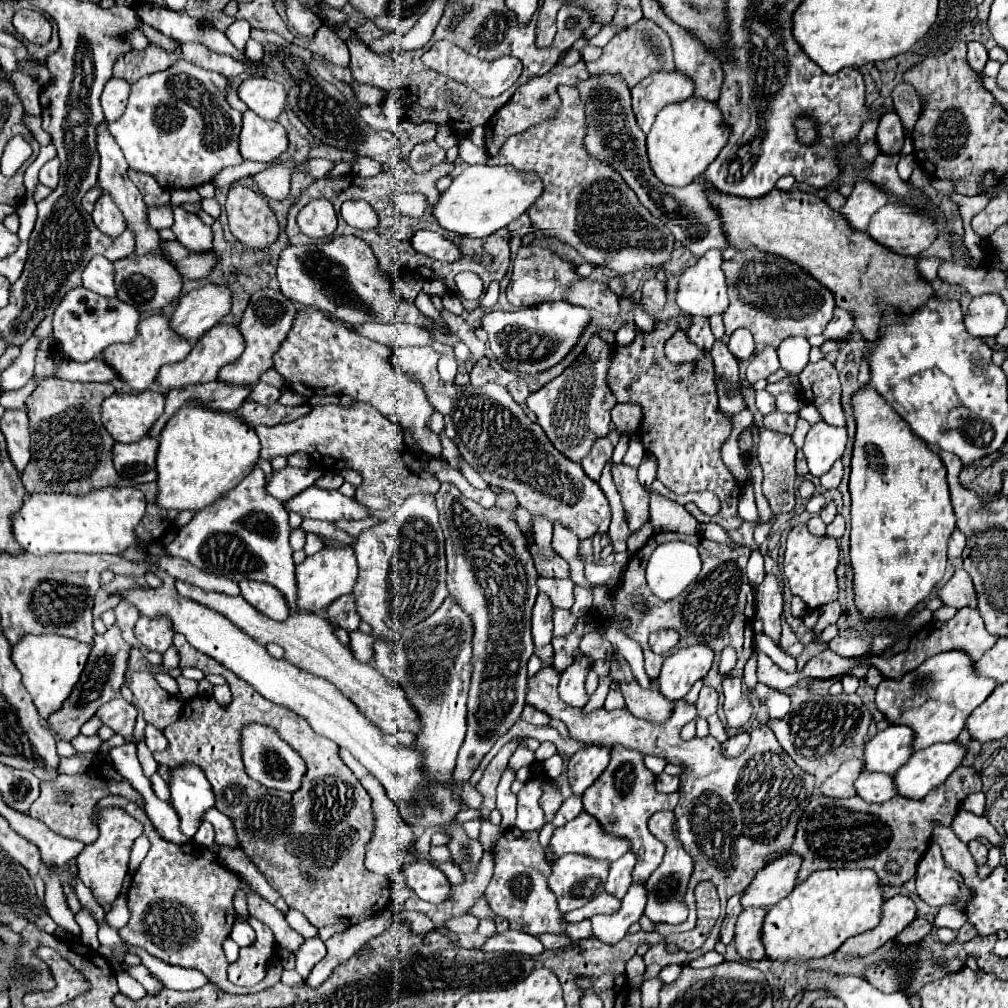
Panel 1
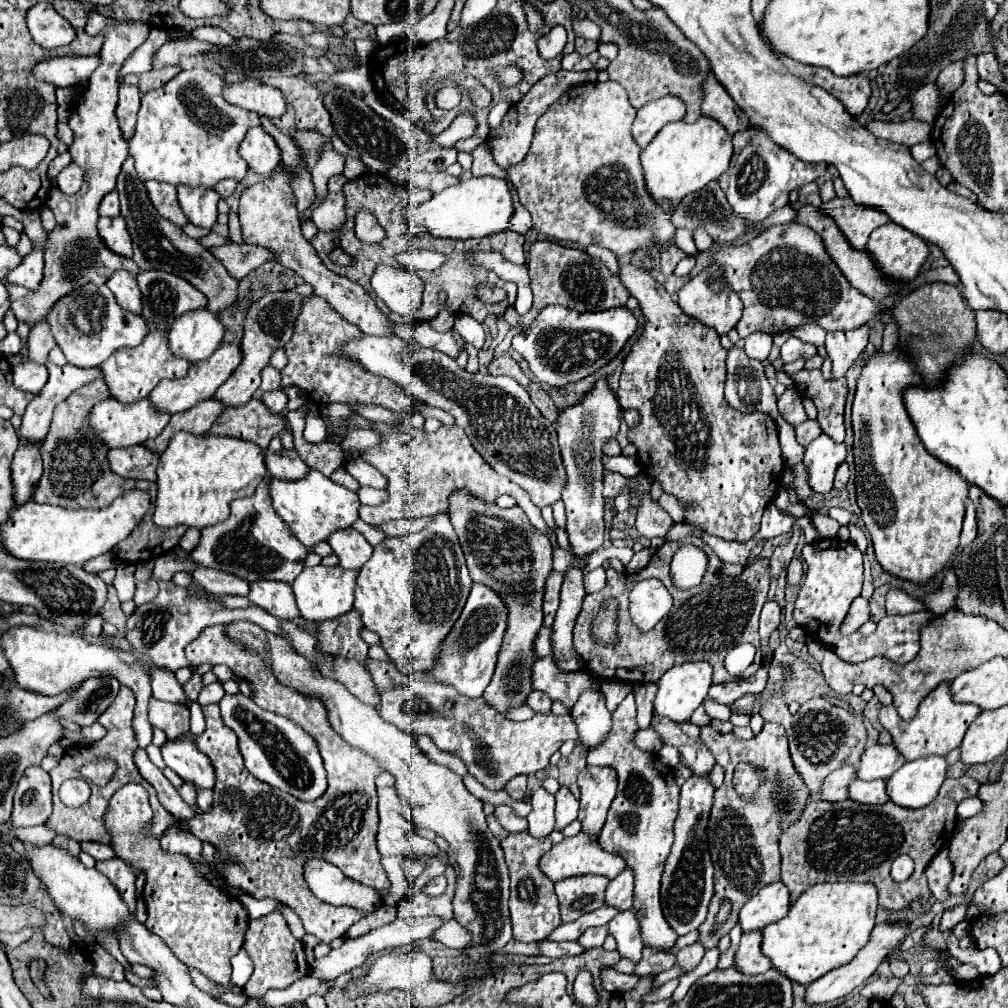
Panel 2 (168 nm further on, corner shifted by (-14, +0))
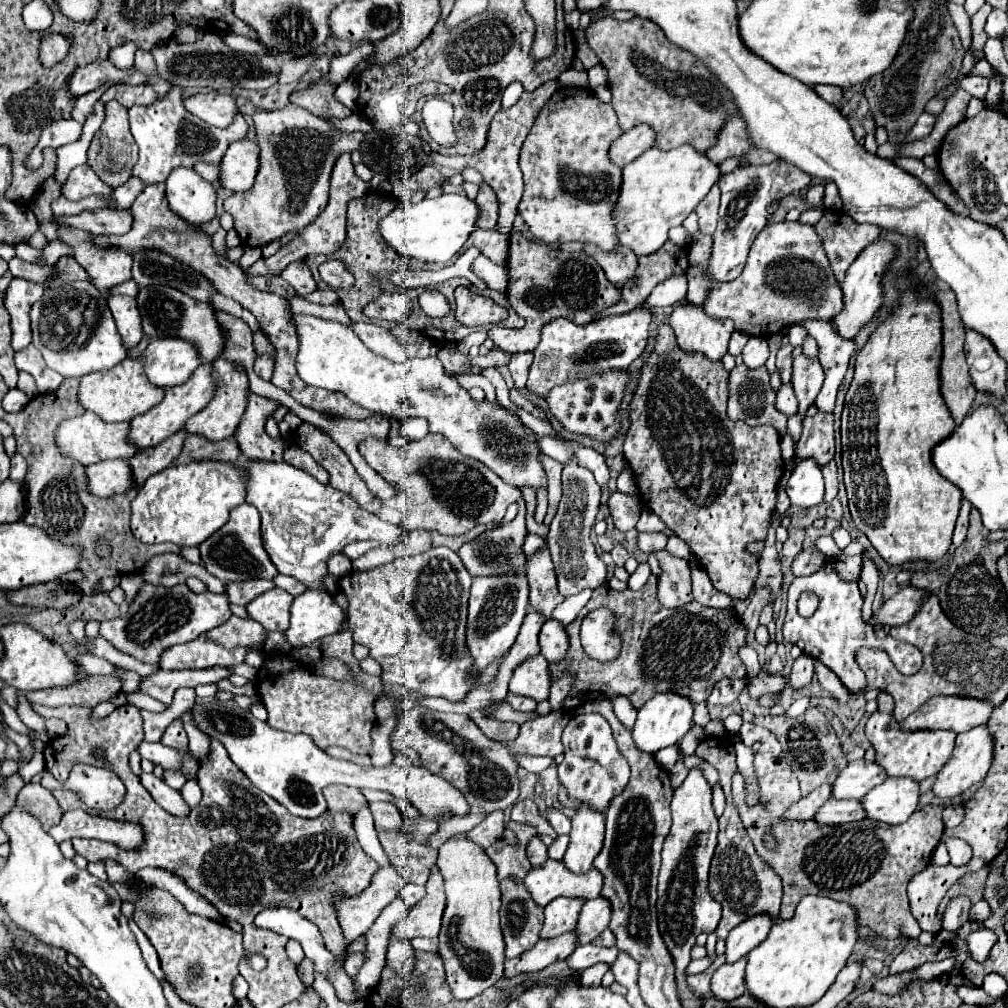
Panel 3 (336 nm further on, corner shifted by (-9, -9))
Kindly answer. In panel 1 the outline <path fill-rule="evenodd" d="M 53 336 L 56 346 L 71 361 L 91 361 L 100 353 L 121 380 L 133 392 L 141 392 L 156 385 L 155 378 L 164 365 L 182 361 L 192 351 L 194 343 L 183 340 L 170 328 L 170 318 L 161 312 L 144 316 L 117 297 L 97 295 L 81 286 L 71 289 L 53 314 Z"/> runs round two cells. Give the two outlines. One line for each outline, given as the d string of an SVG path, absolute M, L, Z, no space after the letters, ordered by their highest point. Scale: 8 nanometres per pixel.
M81 286L71 289L58 304L53 314L53 336L56 346L71 361L97 359L112 344L127 344L138 335L143 315L131 303L117 297L97 295Z
M155 312L150 316L142 317L138 335L127 344L112 344L104 349L103 360L113 368L121 380L131 388L133 392L141 392L156 385L155 378L159 369L164 365L182 361L192 351L194 343L183 340L170 328L170 318L164 317L161 312Z

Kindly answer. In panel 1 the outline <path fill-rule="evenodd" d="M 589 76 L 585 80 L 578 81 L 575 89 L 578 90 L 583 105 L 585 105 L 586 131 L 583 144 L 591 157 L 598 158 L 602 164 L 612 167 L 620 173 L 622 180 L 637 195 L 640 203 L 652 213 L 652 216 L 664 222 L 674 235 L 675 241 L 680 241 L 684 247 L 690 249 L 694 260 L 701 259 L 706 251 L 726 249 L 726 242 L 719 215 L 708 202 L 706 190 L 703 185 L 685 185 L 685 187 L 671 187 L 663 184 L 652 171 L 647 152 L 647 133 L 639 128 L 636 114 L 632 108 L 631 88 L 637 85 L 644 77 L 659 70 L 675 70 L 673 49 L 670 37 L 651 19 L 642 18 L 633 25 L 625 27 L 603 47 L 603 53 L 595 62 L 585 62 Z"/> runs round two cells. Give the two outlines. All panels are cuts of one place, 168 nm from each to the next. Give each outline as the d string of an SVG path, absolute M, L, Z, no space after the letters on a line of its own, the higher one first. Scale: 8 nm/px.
M642 18L633 25L625 27L603 47L603 53L595 62L585 62L589 74L618 73L633 88L644 77L659 70L675 70L673 49L670 37L651 19Z
M610 72L589 74L585 80L578 81L575 89L585 105L586 131L583 144L588 154L620 173L640 203L652 216L664 222L675 241L680 241L690 249L694 260L701 259L710 249L726 249L728 243L719 223L719 215L708 202L704 186L694 183L681 188L671 187L663 184L652 171L647 152L647 133L639 128L632 108L631 88L628 88L622 75Z

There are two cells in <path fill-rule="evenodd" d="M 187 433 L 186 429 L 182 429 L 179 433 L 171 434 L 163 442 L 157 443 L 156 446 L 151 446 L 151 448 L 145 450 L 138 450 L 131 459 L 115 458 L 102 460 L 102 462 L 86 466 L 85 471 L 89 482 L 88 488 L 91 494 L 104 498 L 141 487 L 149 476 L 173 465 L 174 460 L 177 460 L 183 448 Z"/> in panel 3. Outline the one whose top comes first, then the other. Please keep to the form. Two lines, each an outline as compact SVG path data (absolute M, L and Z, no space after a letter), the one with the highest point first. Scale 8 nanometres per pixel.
M182 429L179 433L171 434L165 438L163 442L157 443L156 446L138 450L131 459L128 459L137 487L141 487L149 476L173 465L183 448L187 433L186 429Z
M128 459L102 460L85 468L91 494L101 498L136 489L137 482Z

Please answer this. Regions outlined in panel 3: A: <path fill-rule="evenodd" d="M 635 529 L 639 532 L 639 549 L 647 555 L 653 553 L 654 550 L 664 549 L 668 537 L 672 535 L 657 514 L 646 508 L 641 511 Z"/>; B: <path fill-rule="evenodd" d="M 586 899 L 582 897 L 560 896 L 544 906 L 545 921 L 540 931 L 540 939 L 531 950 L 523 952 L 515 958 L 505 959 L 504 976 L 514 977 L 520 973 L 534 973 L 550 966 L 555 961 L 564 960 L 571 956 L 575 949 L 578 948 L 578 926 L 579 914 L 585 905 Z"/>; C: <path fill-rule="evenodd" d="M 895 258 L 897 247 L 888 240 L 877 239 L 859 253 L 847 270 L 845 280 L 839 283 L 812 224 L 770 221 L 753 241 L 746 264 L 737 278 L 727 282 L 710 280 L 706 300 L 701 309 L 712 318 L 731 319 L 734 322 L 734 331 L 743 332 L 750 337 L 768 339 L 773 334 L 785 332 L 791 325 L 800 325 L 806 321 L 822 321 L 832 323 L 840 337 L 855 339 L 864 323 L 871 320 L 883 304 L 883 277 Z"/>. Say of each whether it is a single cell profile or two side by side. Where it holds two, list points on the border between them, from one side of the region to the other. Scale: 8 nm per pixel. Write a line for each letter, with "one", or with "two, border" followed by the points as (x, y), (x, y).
A: two, border (639, 533), (643, 530), (660, 530), (668, 536)
B: two, border (575, 931), (570, 930), (554, 937), (540, 939)
C: two, border (841, 283), (843, 307), (833, 318), (832, 322)

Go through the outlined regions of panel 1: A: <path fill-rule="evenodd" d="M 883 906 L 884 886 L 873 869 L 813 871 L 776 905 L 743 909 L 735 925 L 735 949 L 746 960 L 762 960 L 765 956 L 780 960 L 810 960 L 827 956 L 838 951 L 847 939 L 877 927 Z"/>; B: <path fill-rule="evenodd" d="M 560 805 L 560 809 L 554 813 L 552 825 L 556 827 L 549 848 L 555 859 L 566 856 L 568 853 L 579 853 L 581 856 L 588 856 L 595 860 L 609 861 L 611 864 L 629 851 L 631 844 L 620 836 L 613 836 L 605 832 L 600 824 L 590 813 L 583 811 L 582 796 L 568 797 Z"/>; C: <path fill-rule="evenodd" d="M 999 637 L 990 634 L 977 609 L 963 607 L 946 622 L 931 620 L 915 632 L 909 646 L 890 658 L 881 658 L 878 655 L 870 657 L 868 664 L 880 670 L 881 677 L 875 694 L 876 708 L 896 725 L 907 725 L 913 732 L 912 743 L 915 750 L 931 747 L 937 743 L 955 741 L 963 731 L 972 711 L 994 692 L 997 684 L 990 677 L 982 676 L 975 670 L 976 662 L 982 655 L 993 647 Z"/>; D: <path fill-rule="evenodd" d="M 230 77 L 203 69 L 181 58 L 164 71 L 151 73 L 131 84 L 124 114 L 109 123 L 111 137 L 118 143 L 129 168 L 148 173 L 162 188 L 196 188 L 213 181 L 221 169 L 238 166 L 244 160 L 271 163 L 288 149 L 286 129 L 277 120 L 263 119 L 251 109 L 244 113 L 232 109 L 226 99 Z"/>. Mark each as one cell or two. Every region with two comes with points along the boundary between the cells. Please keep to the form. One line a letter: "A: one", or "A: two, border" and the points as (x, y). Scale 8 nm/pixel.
A: two, border (767, 908), (761, 929), (761, 943), (765, 955)
B: two, border (582, 809), (576, 816), (556, 828)
C: two, border (975, 662), (960, 648), (951, 648), (929, 656), (898, 678), (883, 676)
D: two, border (241, 113), (238, 147), (244, 159)

